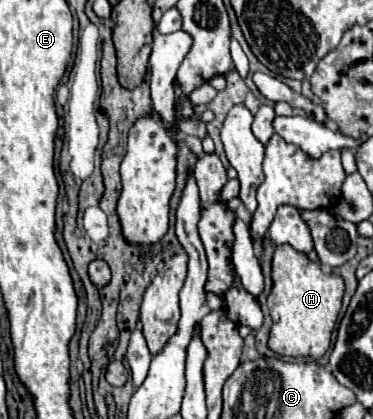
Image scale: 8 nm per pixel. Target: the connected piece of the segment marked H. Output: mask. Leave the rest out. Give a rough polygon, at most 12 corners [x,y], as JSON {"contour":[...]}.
{"contour":[[290,245],[272,259],[268,349],[320,359],[342,277]]}

